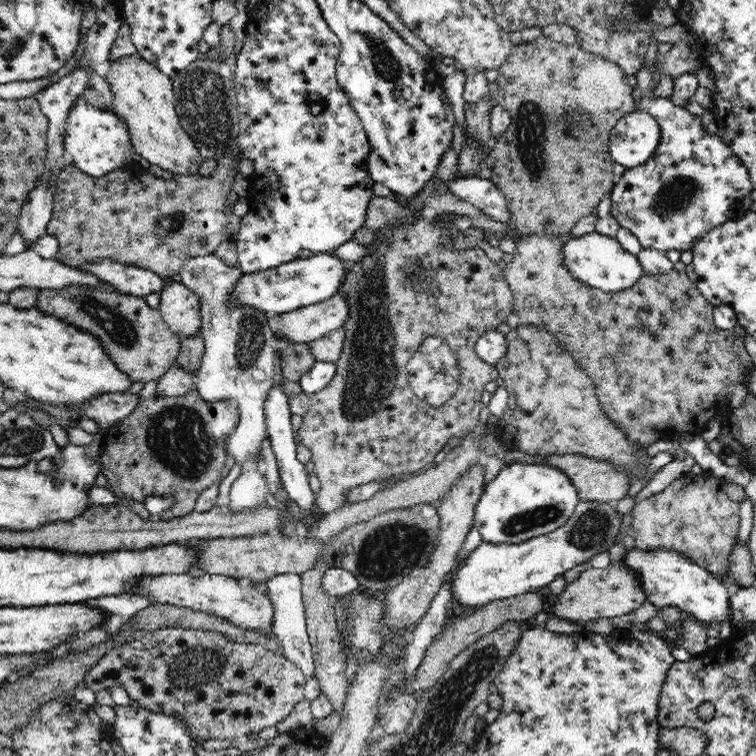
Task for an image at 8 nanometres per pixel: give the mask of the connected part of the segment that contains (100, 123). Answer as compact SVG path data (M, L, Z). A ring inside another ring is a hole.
M83 96L78 97L71 106L63 135L65 149L72 156L73 164L94 178L102 178L113 170L134 163L135 150L126 123L111 110L90 106Z

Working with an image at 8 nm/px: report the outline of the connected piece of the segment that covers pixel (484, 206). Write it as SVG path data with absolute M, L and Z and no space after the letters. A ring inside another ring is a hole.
M458 177L448 182L450 193L473 204L492 220L512 226L513 222L506 207L506 199L488 179L481 177Z

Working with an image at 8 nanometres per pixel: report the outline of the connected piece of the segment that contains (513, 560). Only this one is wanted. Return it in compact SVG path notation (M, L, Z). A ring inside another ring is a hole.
M580 501L576 505L573 516L565 522L564 526L552 533L531 538L520 544L492 544L483 540L478 547L468 554L460 568L454 571L450 602L452 605L468 606L472 611L496 599L525 595L538 589L545 590L548 588L548 584L557 576L566 574L567 570L570 570L573 566L584 564L594 554L608 550L614 544L616 536L620 534L620 530L616 530L616 528L620 528L620 518L614 512L612 504Z

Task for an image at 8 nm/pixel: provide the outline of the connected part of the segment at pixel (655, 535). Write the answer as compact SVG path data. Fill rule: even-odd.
M688 471L662 492L636 503L630 528L635 546L644 551L657 548L676 551L708 572L720 578L728 577L729 554L739 537L740 504L727 493L726 483L709 472L699 476Z

